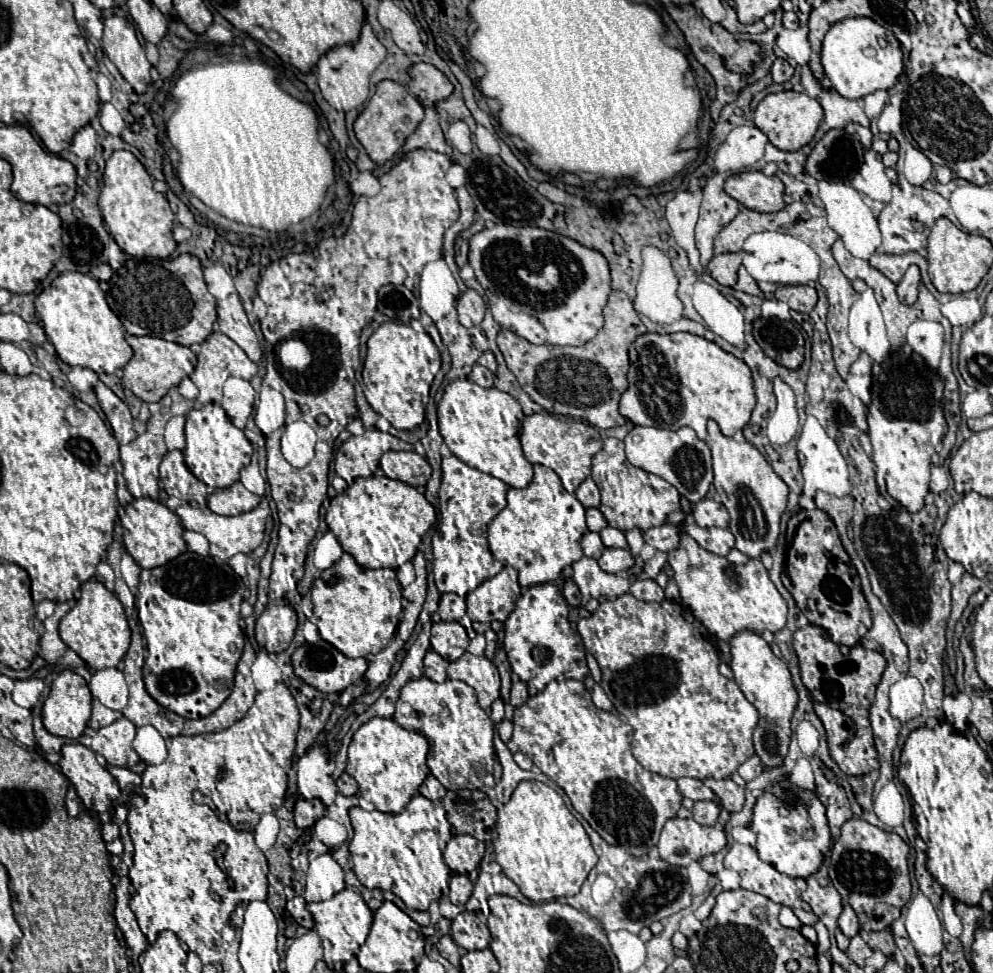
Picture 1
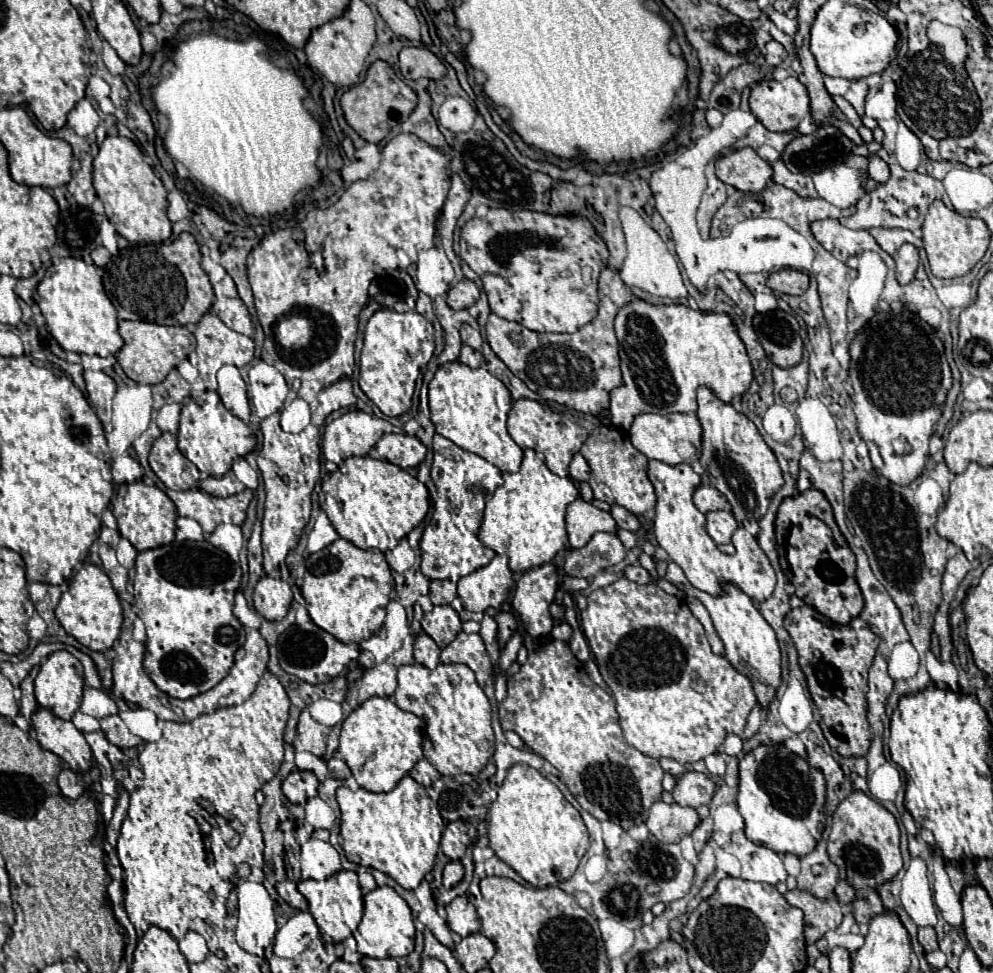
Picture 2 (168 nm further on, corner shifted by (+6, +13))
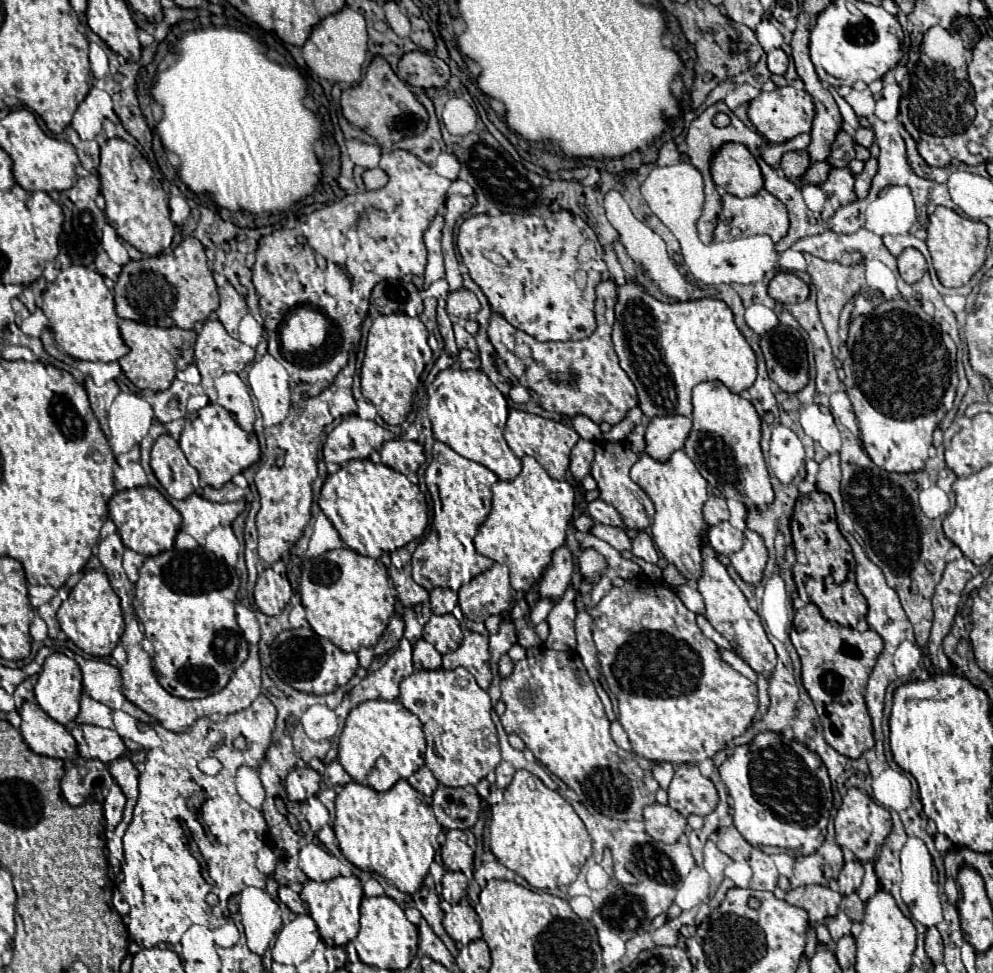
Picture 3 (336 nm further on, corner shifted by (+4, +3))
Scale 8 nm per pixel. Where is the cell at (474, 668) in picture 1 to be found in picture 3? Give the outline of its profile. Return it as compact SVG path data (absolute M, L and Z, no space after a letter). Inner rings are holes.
M471 632L463 638L459 648L455 652L449 652L443 656L443 668L467 668L477 684L487 690L491 684L491 670L489 670L489 638L477 632Z

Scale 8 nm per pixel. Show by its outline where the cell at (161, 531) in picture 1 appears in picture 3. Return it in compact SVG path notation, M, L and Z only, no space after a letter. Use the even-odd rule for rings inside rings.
M153 486L115 492L109 500L109 518L115 522L123 544L143 556L157 556L165 550L171 550L175 534L181 528L181 514Z

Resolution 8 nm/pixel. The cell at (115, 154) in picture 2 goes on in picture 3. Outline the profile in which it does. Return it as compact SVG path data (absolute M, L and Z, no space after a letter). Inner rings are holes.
M109 138L101 146L99 178L101 178L101 194L107 200L105 206L107 220L125 242L133 244L137 250L151 256L171 246L175 224L169 218L167 194L163 192L161 182L153 176L151 166L145 162L141 152L133 144L121 138Z

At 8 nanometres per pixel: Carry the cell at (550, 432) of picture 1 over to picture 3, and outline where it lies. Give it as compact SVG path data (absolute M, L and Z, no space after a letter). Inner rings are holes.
M509 410L509 420L505 426L505 440L517 458L533 456L549 472L551 478L561 480L569 468L569 454L571 454L573 444L579 440L579 434L561 422L553 422L553 420L541 418L537 414L521 412L521 410Z

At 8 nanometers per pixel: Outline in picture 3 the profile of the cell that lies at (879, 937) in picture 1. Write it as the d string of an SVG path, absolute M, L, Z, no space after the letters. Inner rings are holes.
M853 892L853 894L849 894L849 896L843 896L839 908L849 916L849 920L861 922L861 916L863 916L863 902L861 902L861 898L857 896L857 892Z

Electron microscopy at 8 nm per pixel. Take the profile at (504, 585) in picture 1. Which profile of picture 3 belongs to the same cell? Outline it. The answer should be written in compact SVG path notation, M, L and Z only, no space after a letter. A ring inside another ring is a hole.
M493 564L487 572L475 576L469 584L459 588L459 606L465 618L485 622L491 614L505 614L511 610L509 570L503 564Z

